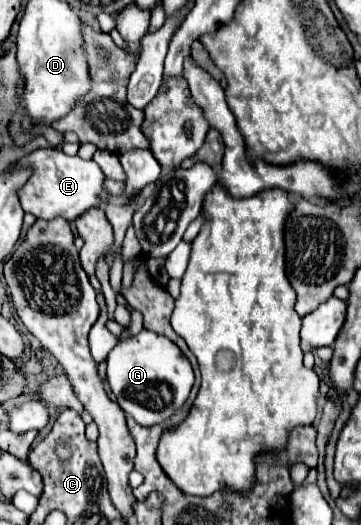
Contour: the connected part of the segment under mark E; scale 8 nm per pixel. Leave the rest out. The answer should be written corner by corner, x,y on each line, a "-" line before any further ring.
36,149
24,159
16,161
16,169
32,169
30,179
18,191
22,209
32,213
38,219
54,219
64,217
74,221
78,215
88,211
90,207
98,207
102,201
108,201
108,193
102,189
104,173
94,161
84,161
78,155
70,157
60,149

